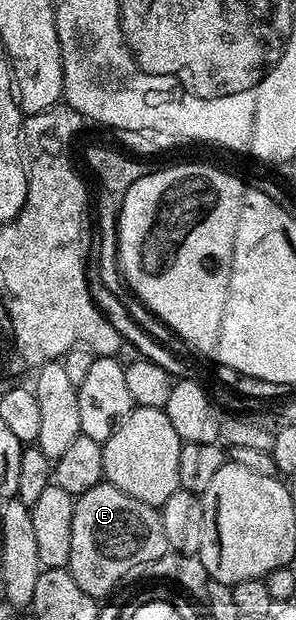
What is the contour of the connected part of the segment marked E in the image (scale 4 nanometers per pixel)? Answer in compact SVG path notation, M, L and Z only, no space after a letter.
M106 482L77 497L73 510L69 570L85 594L102 598L131 576L133 566L153 562L168 550L159 512L152 505L137 502L137 498L129 498L125 490L117 490L117 486Z

